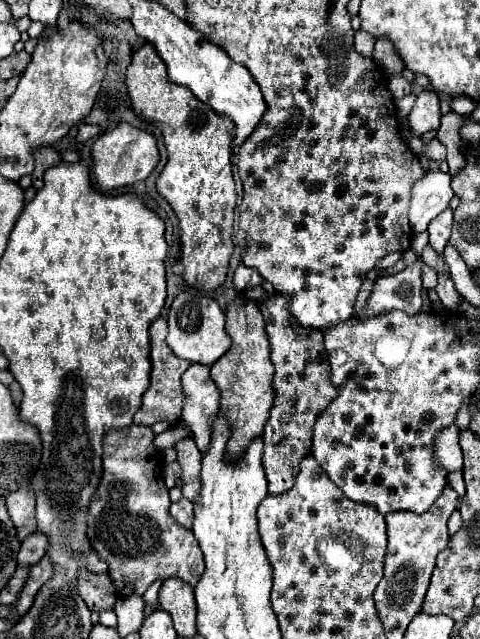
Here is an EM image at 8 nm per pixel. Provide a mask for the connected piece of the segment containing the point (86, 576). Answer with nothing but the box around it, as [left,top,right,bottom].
[77,569,117,611]

